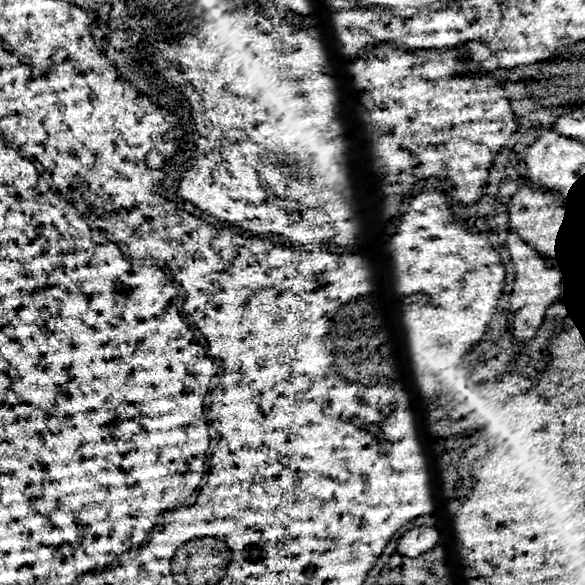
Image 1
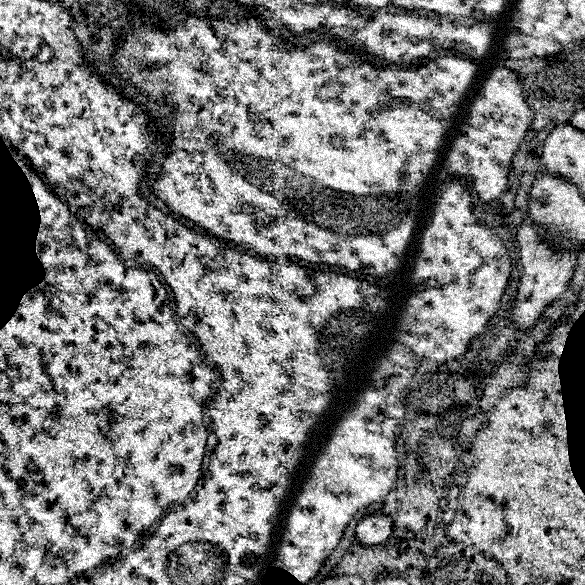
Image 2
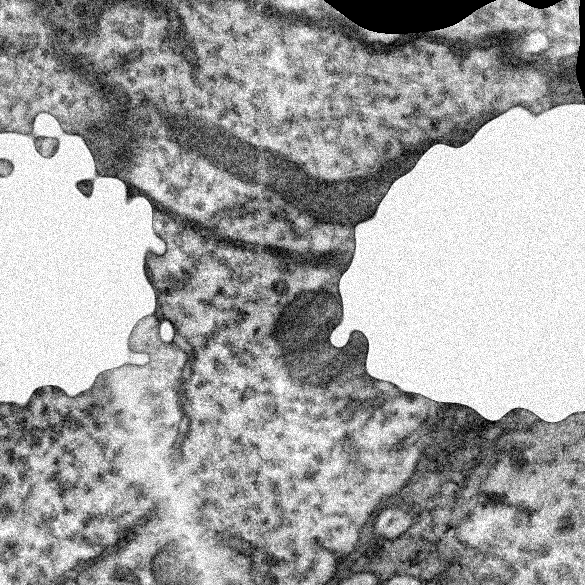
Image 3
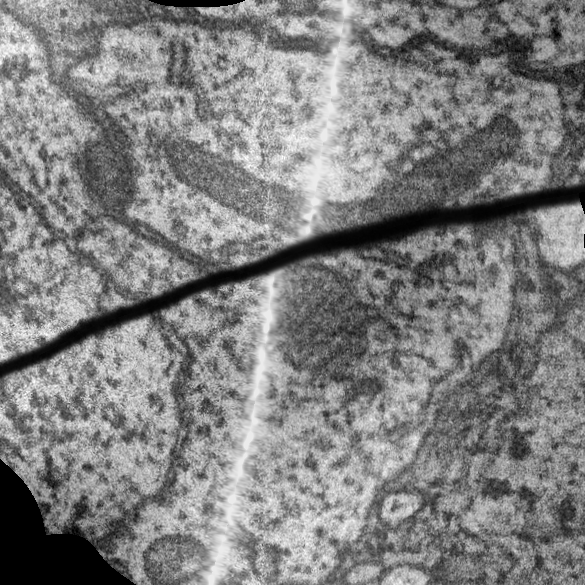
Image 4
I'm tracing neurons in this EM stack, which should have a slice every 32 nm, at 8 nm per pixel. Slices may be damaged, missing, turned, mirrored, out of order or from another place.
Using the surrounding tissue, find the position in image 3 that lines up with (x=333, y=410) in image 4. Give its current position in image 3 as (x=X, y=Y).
(x=332, y=426)

